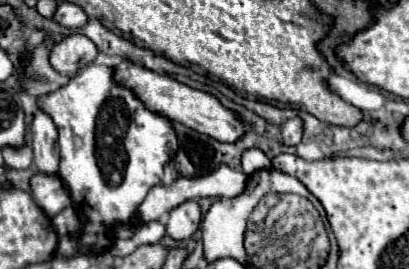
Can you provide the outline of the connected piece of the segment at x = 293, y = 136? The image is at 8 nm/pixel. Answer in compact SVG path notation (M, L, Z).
M296 117L296 119L290 119L286 121L282 127L280 127L280 143L284 143L286 147L296 147L302 139L302 121Z

